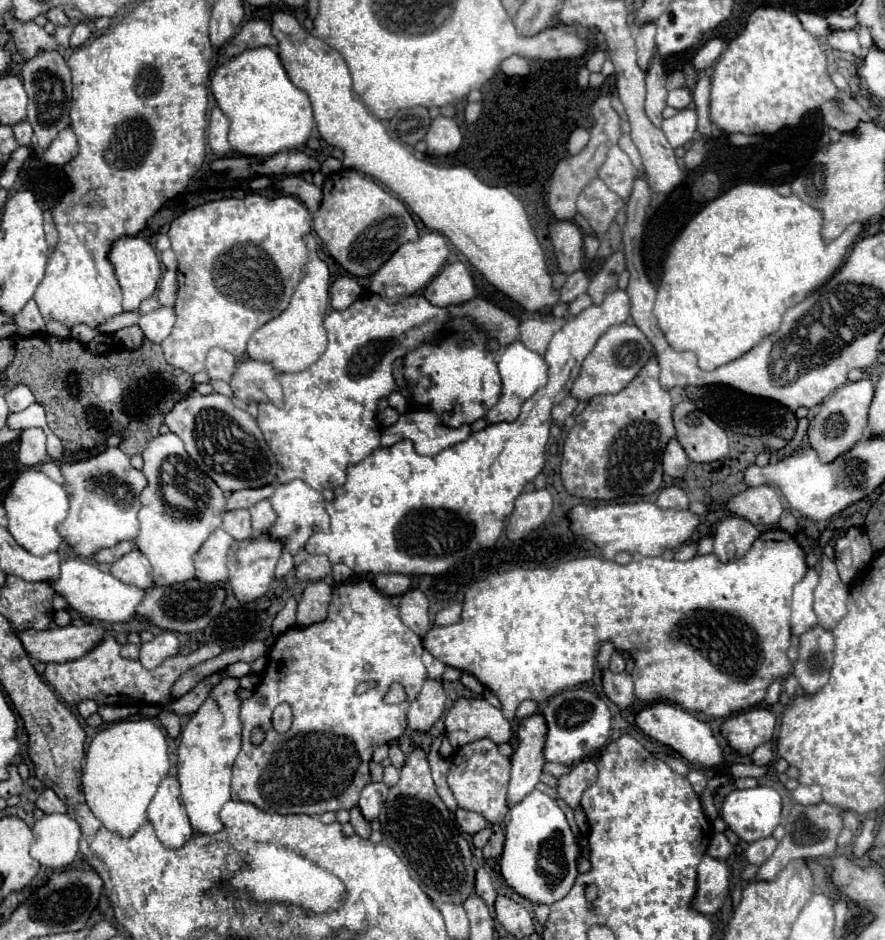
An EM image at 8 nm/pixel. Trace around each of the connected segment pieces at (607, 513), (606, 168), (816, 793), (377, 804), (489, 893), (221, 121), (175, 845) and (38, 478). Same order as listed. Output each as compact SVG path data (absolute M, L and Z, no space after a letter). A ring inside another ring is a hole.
M600 503L600 505L574 505L566 513L570 521L570 529L576 531L582 539L592 541L600 547L606 559L614 559L616 553L642 553L646 557L658 557L666 549L676 549L692 539L696 527L700 525L700 517L690 511L674 511L660 509L654 503Z
M614 145L608 151L608 159L600 167L598 177L614 193L618 193L622 199L628 199L628 195L632 193L632 183L636 179L636 171L634 171L634 165L632 165L630 157L618 145Z
M798 785L794 791L792 791L792 797L796 803L800 805L816 805L822 801L822 791L818 785Z
M368 783L362 789L358 807L360 807L366 821L372 821L372 819L376 819L380 815L380 809L384 805L386 795L388 795L388 787L384 783Z
M478 869L478 871L476 871L476 895L486 901L486 905L488 905L490 911L492 911L492 917L494 917L496 891L494 891L494 887L492 887L492 883L490 883L490 875L488 875L484 869Z
M214 107L212 113L206 115L208 123L206 124L206 145L210 145L212 153L216 153L218 157L226 157L232 147L228 143L228 129L230 129L230 121L226 119L226 115Z
M168 775L160 783L148 807L148 819L158 839L170 849L180 849L190 839L192 825L188 821L188 815L180 797L180 783L176 777Z
M38 469L24 471L16 483L12 485L4 507L8 511L8 531L16 539L20 547L34 555L48 555L52 551L58 551L58 547L64 543L62 535L58 533L58 525L66 519L68 515L68 495L64 485L54 483L50 477L46 477Z

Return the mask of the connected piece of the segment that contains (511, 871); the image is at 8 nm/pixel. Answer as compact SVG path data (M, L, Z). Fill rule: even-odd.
M534 789L526 799L510 809L506 821L506 843L500 859L500 871L506 883L532 903L552 905L568 895L578 877L576 861L580 849L566 821L564 811L554 799Z

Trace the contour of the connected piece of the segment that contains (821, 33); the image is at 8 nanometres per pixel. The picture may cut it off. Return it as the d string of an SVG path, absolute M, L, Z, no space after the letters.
M796 11L800 23L804 25L804 29L816 37L826 37L832 33L832 29L828 27L826 19L820 17L820 15L814 15L814 13L804 13L804 11Z

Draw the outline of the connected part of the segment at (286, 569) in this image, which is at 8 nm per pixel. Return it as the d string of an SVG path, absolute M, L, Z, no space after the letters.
M282 553L280 559L278 559L278 565L276 565L276 577L284 577L288 575L290 571L294 569L294 559L290 553Z

